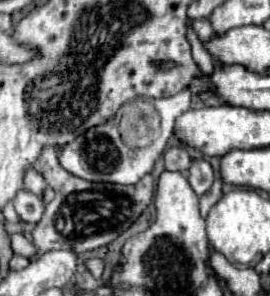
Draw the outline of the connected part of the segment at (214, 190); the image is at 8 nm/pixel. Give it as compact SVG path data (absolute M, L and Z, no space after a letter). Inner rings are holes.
M217 178L215 184L211 186L211 190L205 192L205 194L199 198L199 210L201 210L201 216L203 216L203 218L207 218L211 206L221 198L221 186L223 186L223 182L221 182L221 178Z

